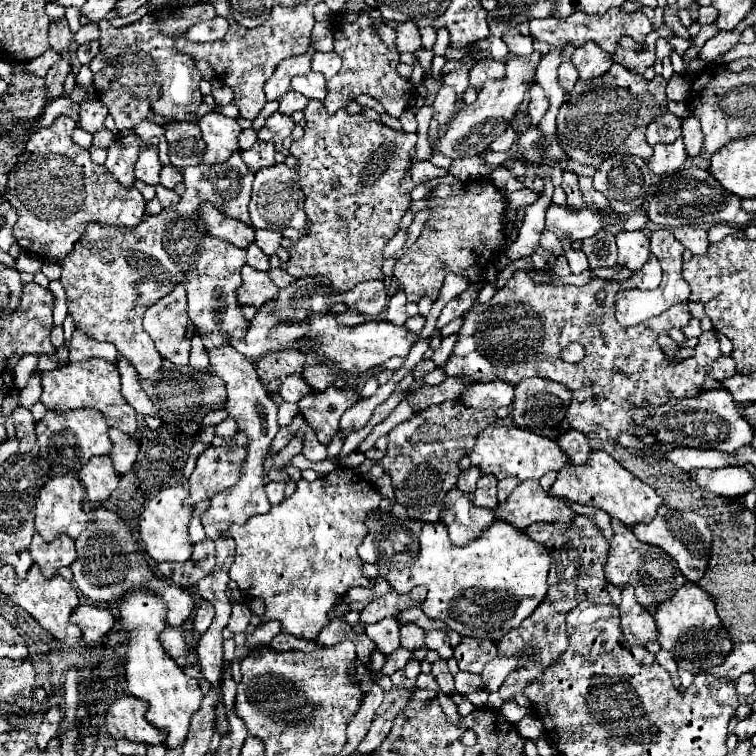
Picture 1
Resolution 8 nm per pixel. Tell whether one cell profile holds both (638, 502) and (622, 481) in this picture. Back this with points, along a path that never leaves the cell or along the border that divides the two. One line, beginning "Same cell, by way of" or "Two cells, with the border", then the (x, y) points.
Same cell, by way of (630, 491)

